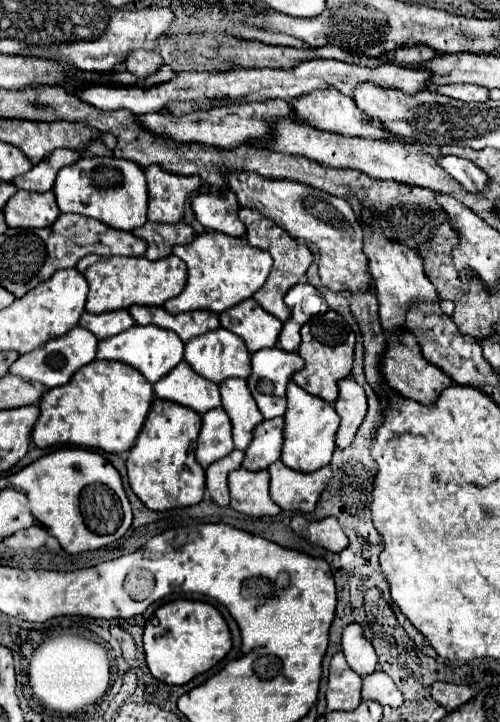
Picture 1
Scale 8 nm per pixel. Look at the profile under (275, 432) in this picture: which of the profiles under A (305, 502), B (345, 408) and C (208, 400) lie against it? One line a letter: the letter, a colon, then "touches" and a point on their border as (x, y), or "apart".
A: touches (272, 462)
B: apart
C: apart

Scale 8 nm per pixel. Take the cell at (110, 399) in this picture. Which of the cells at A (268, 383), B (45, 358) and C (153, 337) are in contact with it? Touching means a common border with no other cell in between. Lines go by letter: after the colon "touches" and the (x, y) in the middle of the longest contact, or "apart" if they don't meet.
A: apart
B: touches (72, 376)
C: touches (128, 365)

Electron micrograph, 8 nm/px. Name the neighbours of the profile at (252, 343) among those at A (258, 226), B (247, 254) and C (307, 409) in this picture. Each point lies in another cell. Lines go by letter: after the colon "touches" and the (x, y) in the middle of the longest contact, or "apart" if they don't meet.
A: touches (267, 311)
B: touches (236, 304)
C: apart

